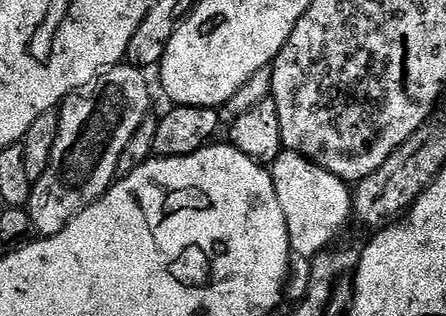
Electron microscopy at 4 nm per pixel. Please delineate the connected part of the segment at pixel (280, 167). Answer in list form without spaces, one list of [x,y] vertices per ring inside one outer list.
[[[287,150],[270,165],[270,171],[282,214],[288,223],[292,251],[297,257],[313,258],[333,243],[331,240],[347,226],[351,216],[353,219],[353,189],[333,172]]]

